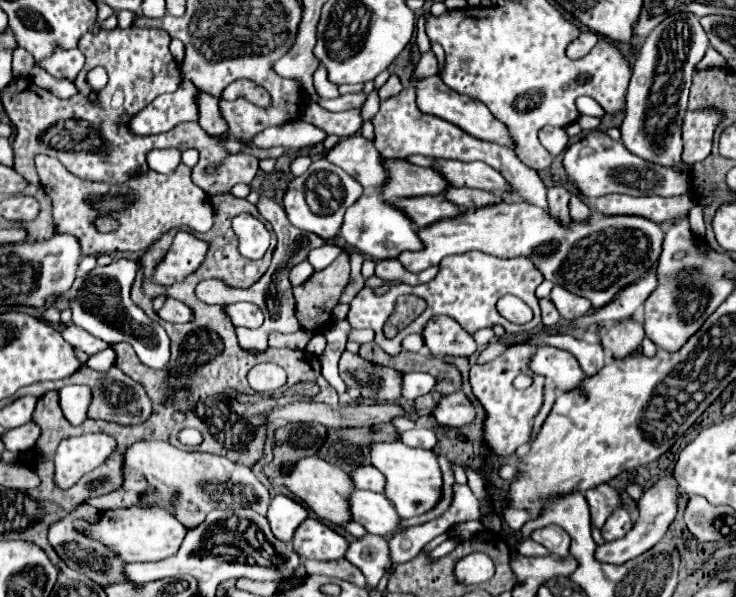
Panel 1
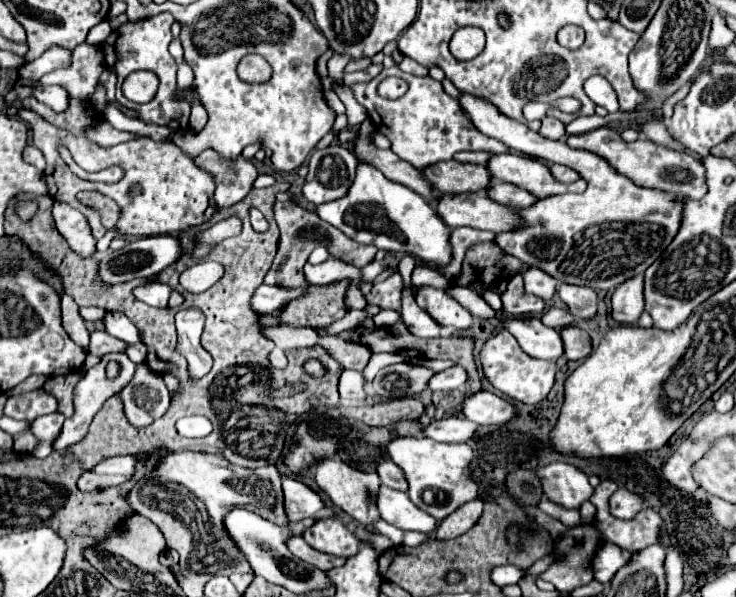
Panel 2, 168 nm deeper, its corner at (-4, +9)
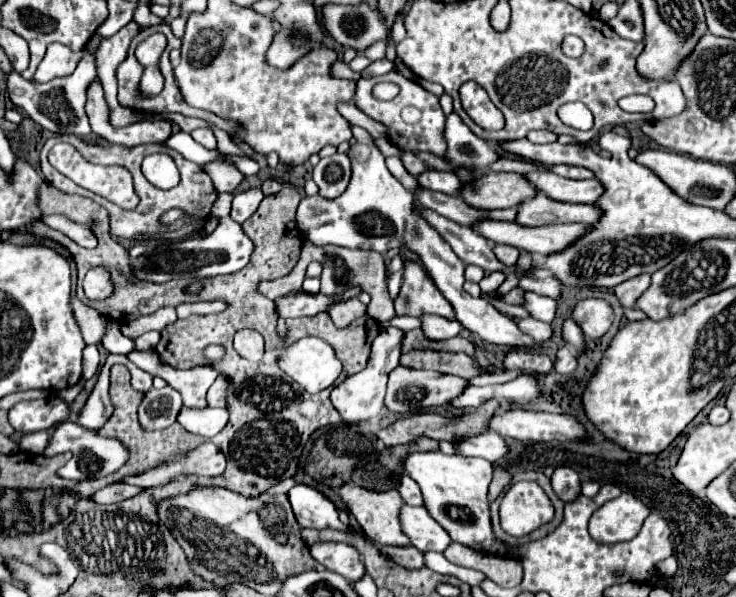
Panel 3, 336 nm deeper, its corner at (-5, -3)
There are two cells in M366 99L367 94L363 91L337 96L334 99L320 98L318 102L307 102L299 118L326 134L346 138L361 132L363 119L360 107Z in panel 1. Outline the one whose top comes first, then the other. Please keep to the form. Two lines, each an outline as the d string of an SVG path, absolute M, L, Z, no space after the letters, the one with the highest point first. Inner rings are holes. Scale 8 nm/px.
M363 91L355 94L346 94L337 96L334 99L318 99L318 105L325 111L331 111L331 113L340 113L341 111L349 111L349 109L355 109L362 107L364 101L367 99L367 94Z
M316 101L307 102L301 116L301 121L308 122L326 134L339 135L346 138L361 132L363 124L362 109L355 108L340 113L325 111Z

